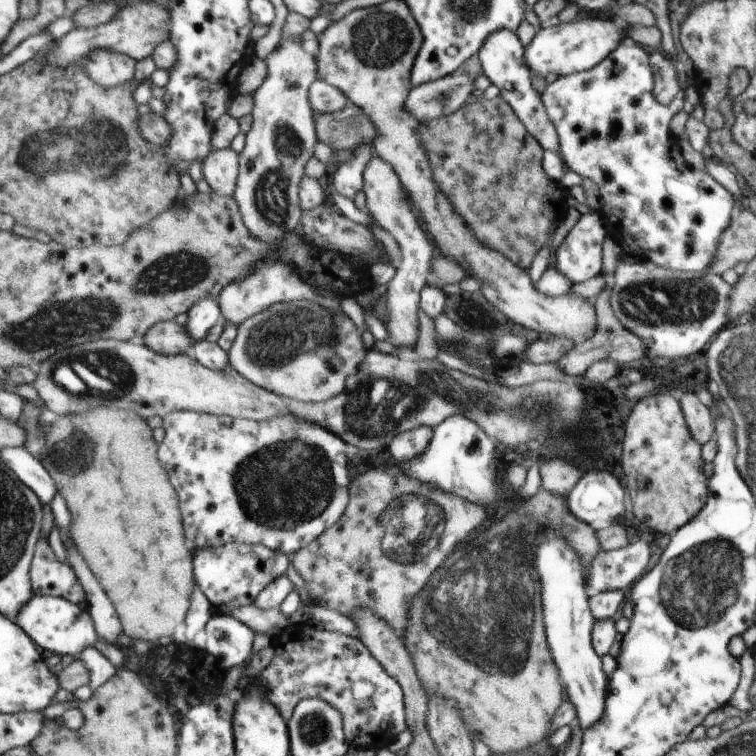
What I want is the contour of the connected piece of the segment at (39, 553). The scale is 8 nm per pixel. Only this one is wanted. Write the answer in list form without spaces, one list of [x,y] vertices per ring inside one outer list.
[[[46,535],[39,539],[31,574],[35,595],[64,596],[72,603],[86,606],[89,596],[76,570],[55,558]]]

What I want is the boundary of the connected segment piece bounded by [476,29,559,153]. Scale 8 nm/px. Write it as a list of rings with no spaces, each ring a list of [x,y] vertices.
[[[499,29],[482,42],[476,55],[482,70],[481,74],[484,74],[491,84],[497,86],[500,97],[511,107],[515,117],[521,121],[521,124],[538,142],[538,145],[542,146],[543,150],[557,153],[559,152],[557,129],[550,121],[542,100],[539,100],[539,94],[529,84],[529,72],[525,66],[523,53],[523,48],[521,48],[515,33]]]

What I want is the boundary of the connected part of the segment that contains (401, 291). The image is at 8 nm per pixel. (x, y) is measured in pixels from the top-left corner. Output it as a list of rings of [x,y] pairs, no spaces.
[[[376,154],[369,159],[362,172],[362,188],[365,195],[365,206],[367,207],[368,214],[372,217],[373,221],[380,225],[383,230],[386,230],[397,242],[400,248],[401,260],[395,263],[395,276],[388,282],[388,288],[383,294],[385,297],[385,316],[383,320],[384,328],[388,334],[387,341],[395,347],[402,348],[401,352],[413,349],[417,339],[418,321],[417,321],[417,308],[418,308],[418,294],[421,287],[425,285],[427,274],[429,274],[430,264],[432,261],[432,244],[426,237],[424,230],[420,227],[404,192],[402,191],[402,184],[393,172],[393,169],[381,160]]]

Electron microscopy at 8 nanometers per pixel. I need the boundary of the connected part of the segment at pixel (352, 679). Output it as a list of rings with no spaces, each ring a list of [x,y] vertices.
[[[300,622],[300,623],[289,623],[285,625],[277,634],[271,634],[270,637],[270,646],[273,648],[274,653],[273,657],[270,660],[269,664],[259,672],[255,678],[251,678],[249,681],[255,681],[258,685],[261,685],[266,690],[266,697],[271,698],[271,702],[275,702],[275,706],[279,706],[279,710],[283,710],[282,718],[287,718],[291,716],[293,708],[301,699],[308,698],[318,698],[327,701],[335,710],[341,712],[342,715],[342,731],[343,734],[346,734],[346,738],[350,741],[351,746],[367,746],[367,742],[357,742],[357,732],[363,732],[371,738],[393,738],[397,736],[399,732],[402,732],[405,728],[406,718],[403,718],[403,703],[405,700],[401,700],[401,684],[397,684],[393,677],[389,678],[388,674],[385,674],[386,670],[381,668],[381,664],[377,662],[376,658],[361,644],[361,641],[355,637],[351,638],[343,633],[338,633],[335,631],[326,631],[321,629],[316,629],[311,627],[309,623]]]

